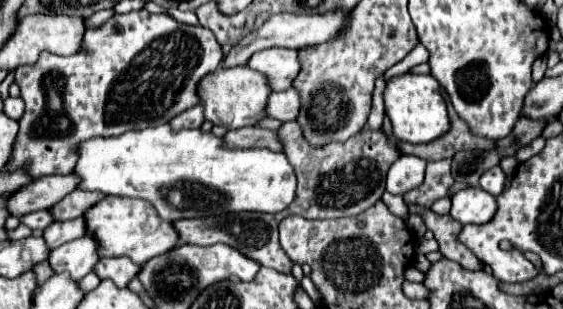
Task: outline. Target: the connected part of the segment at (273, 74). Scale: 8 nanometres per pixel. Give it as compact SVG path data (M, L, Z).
M271 47L253 53L247 67L265 75L271 91L285 91L291 87L295 73L299 73L299 59L295 49Z

